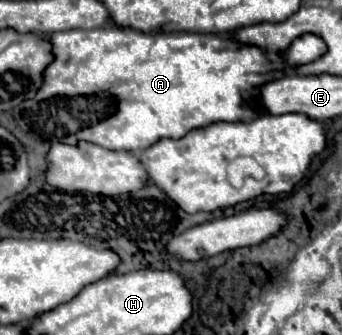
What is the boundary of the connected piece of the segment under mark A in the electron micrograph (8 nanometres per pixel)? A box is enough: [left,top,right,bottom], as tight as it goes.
[16,25,326,151]

